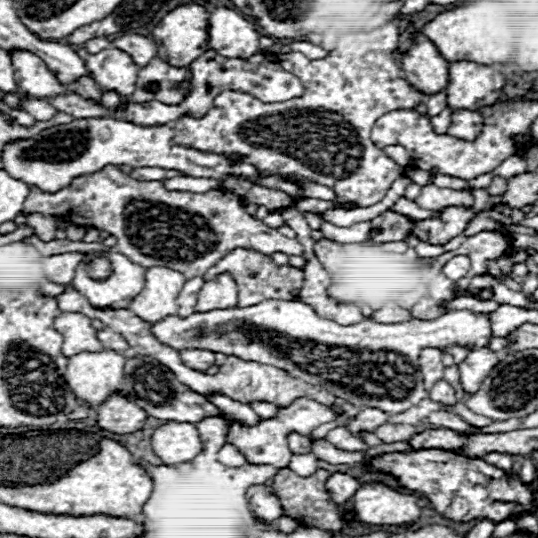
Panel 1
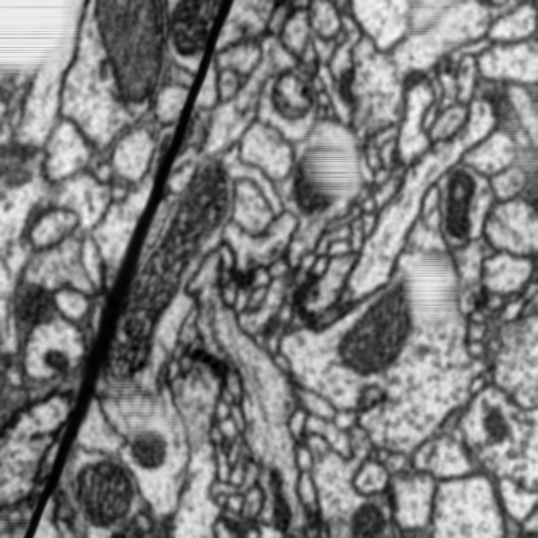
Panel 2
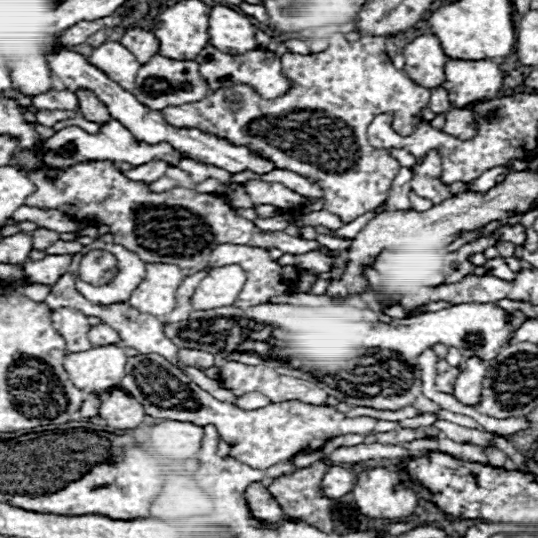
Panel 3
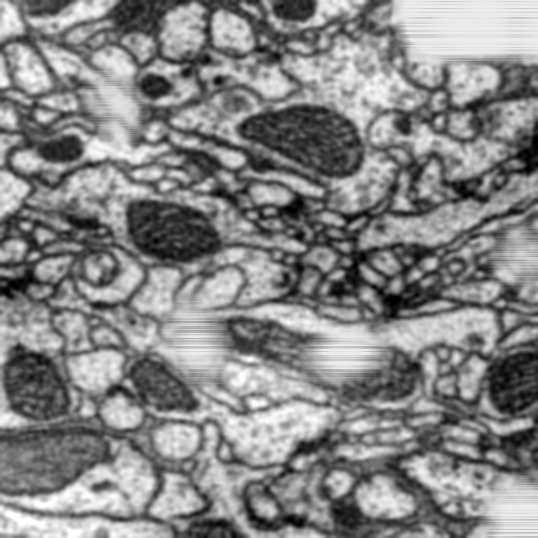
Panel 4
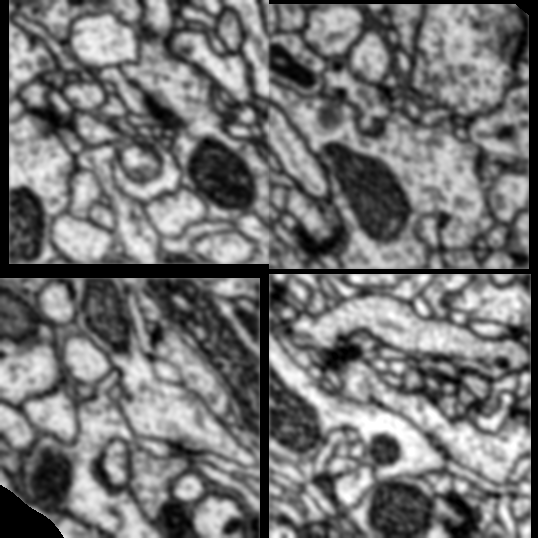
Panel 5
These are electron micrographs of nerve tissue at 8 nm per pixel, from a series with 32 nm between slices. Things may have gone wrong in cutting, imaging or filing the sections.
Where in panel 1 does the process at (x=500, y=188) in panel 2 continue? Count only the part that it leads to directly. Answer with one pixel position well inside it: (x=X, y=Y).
(x=142, y=49)

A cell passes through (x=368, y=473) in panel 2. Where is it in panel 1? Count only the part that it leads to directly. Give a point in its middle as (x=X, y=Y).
(x=465, y=125)

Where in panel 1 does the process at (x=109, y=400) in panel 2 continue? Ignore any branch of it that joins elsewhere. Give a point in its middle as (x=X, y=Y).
(x=443, y=393)

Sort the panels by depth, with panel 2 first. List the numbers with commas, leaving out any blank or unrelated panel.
2, 5, 3, 4, 1

